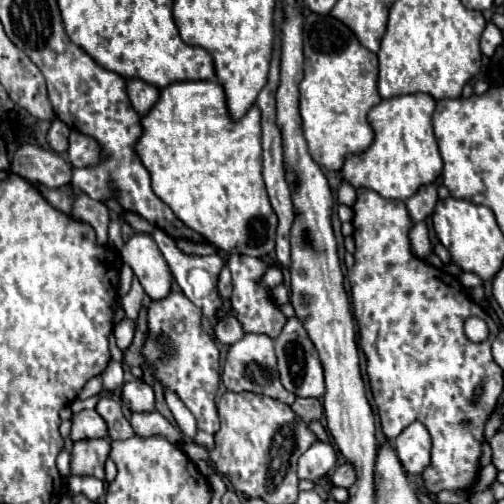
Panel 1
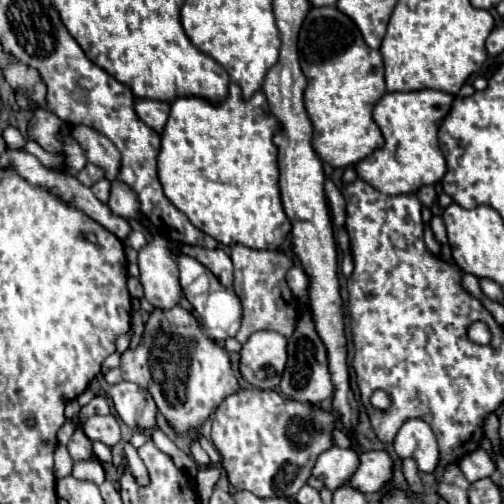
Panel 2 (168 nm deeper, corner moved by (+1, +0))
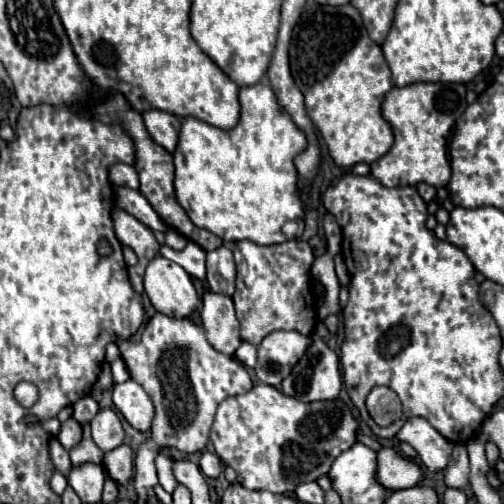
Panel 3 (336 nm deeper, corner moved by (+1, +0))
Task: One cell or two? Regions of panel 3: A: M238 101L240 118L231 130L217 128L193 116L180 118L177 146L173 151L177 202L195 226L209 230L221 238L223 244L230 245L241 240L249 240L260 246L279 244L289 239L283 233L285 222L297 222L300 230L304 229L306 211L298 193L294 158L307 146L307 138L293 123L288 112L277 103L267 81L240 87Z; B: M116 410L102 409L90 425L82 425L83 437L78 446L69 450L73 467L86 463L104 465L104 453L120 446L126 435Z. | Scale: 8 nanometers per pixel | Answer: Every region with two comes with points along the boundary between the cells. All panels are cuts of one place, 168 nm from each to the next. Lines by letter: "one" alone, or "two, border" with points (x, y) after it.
A: one
B: two, border (90, 425), (89, 428), (94, 443), (104, 452)

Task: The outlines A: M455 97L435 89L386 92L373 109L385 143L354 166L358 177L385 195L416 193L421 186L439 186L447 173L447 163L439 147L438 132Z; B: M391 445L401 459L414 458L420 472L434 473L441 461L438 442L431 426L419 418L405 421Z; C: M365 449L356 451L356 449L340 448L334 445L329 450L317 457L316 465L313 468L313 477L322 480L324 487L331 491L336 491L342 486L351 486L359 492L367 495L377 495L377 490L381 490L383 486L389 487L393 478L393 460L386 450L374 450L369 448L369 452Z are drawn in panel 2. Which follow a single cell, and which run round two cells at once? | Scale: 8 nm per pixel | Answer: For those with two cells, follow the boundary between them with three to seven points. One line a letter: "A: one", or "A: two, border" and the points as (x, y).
A: one
B: one
C: two, border (359, 451), (358, 466), (354, 470), (348, 484)

